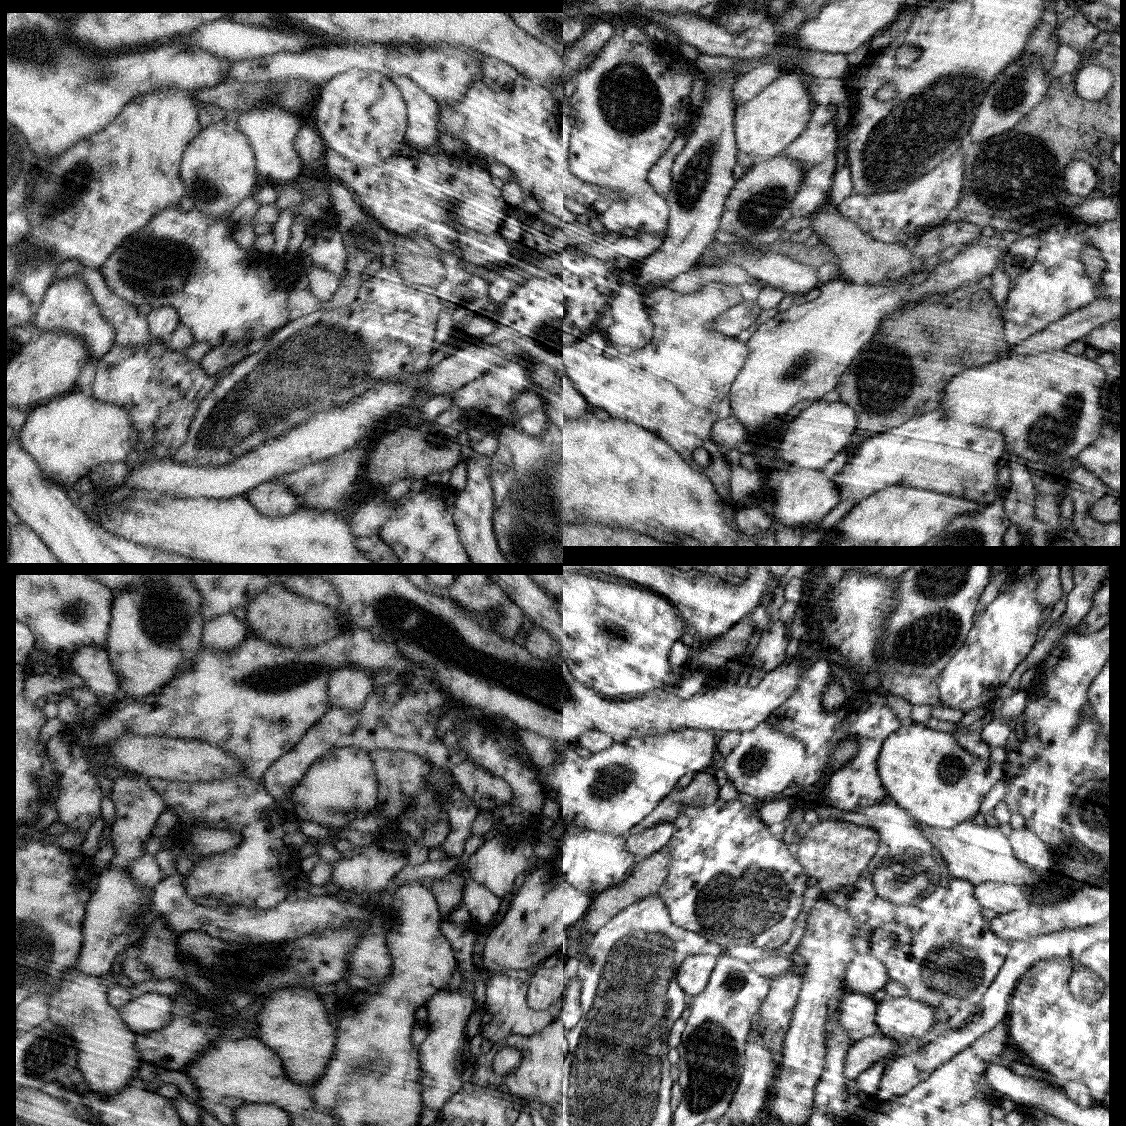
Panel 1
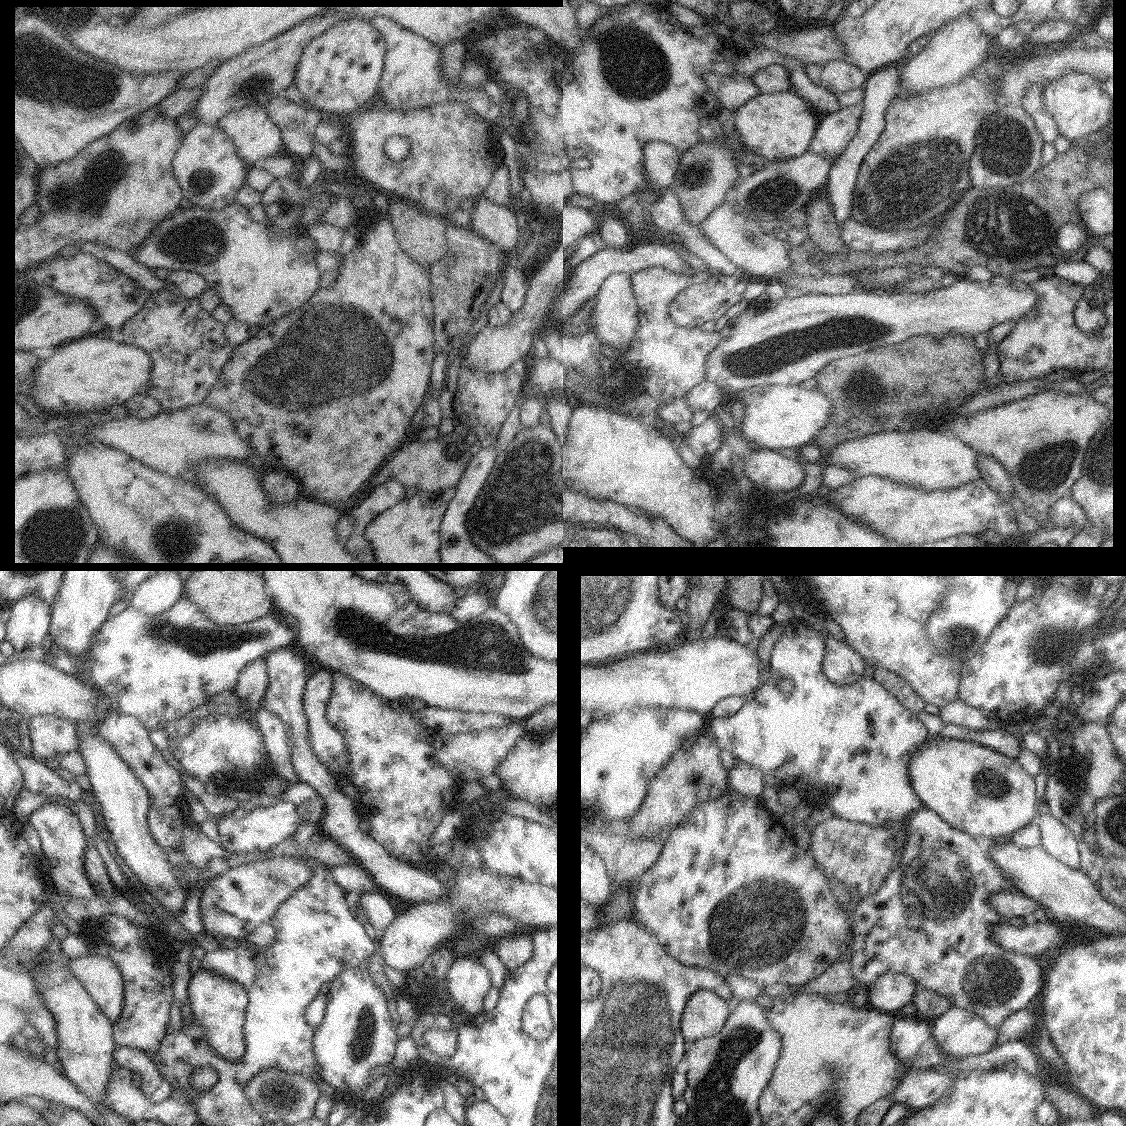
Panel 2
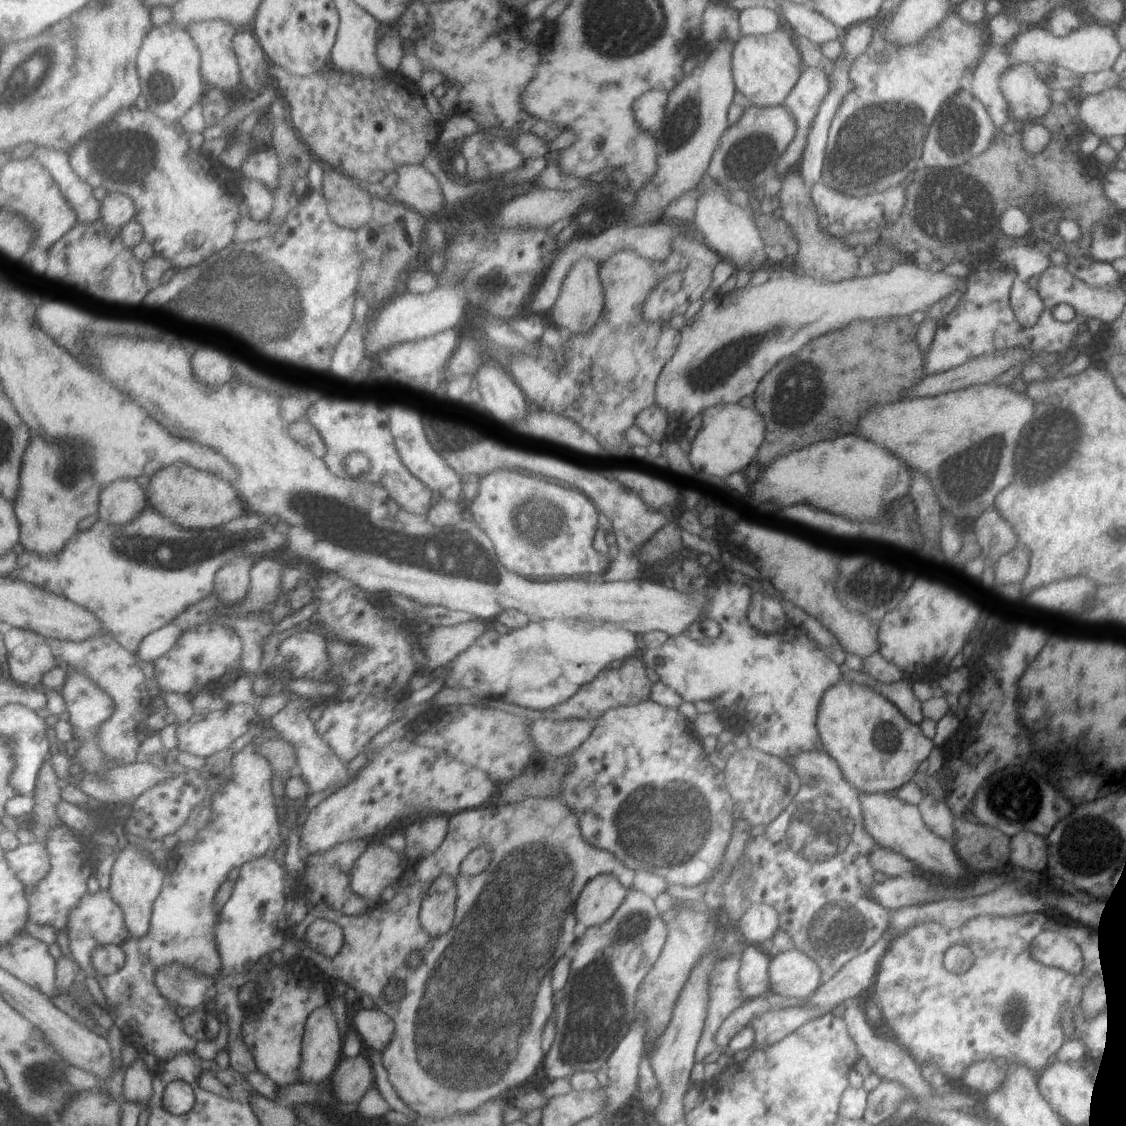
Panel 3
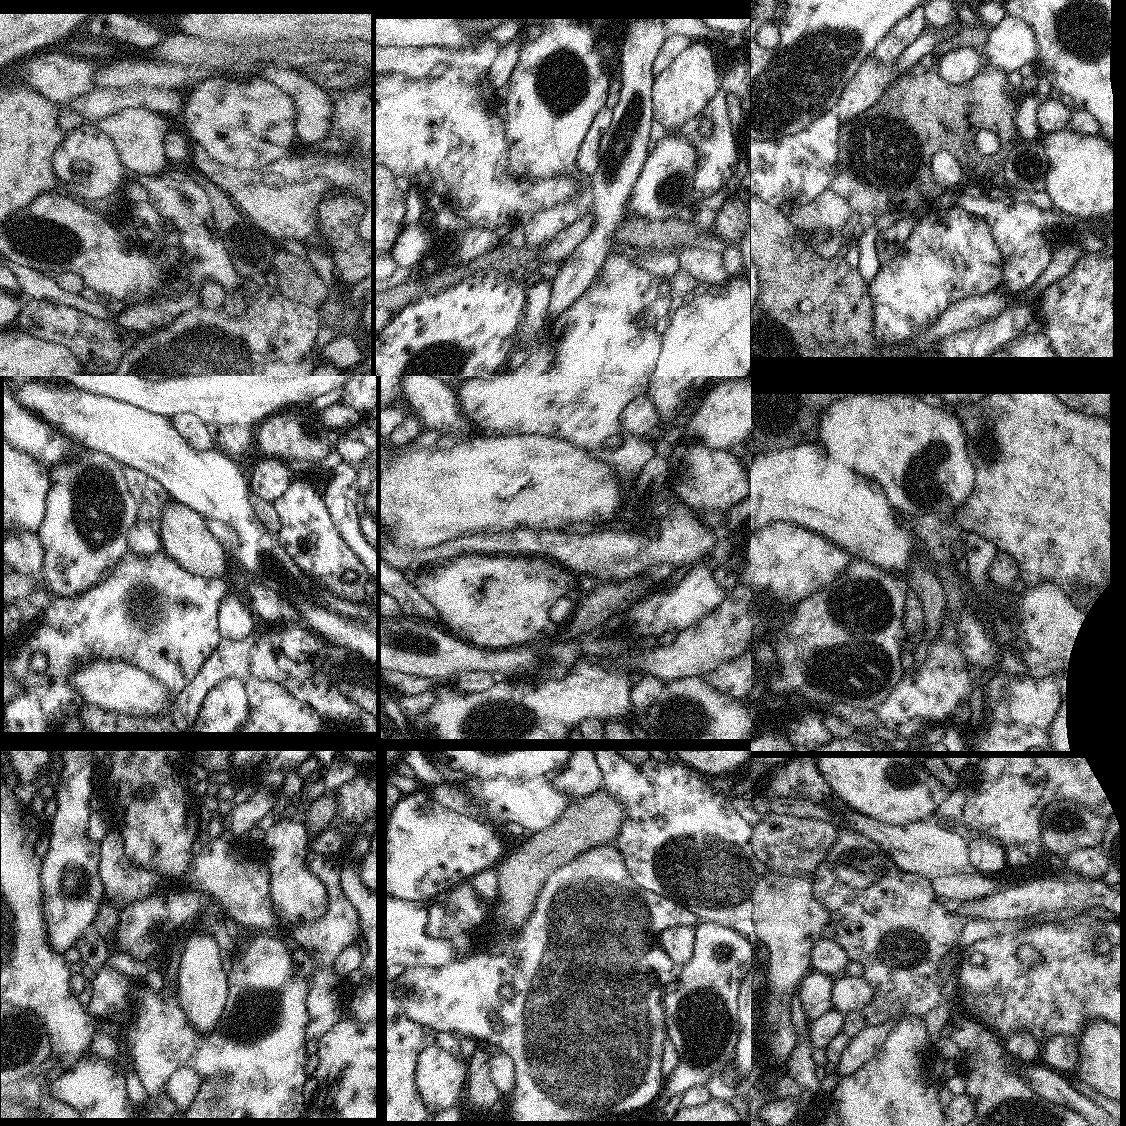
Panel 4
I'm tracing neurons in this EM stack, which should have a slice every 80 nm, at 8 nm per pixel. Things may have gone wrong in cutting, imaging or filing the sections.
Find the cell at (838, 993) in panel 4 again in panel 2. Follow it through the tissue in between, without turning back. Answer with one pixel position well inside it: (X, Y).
(962, 1034)

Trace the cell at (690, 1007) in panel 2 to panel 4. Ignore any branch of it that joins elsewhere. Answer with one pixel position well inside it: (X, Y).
(678, 942)

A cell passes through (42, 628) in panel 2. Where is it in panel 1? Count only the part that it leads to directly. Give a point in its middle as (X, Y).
(92, 662)

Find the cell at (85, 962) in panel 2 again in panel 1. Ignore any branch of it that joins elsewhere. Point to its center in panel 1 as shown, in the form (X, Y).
(147, 1013)

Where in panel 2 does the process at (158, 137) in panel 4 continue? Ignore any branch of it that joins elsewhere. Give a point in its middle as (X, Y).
(258, 138)

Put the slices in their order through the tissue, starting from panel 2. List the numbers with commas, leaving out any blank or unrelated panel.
2, 3, 1, 4

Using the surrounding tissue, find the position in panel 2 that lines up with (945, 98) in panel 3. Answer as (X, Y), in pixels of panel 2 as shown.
(992, 120)

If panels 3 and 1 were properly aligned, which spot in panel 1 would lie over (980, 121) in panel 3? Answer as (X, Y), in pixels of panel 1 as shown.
(1034, 77)

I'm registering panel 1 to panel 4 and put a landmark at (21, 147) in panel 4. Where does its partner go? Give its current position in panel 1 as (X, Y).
(158, 139)

